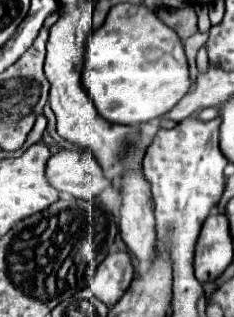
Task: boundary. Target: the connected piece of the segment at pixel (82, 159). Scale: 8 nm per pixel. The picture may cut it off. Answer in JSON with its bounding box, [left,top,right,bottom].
[46,150,110,200]

